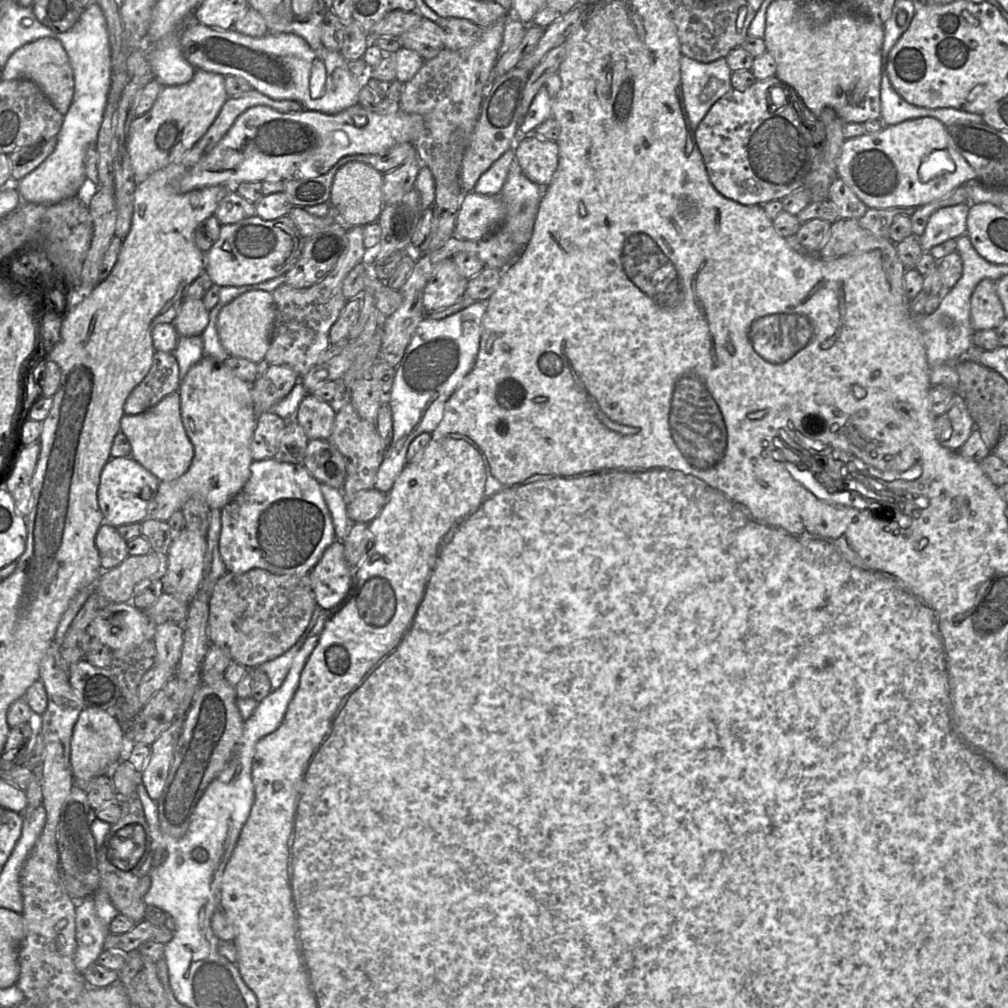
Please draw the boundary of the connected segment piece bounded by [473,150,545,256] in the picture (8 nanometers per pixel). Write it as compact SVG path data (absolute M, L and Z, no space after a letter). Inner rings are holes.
M513 150L506 151L497 159L475 184L473 192L482 195L498 195L502 200L506 212L506 218L502 223L503 228L516 244L517 256L531 239L544 189L522 173Z

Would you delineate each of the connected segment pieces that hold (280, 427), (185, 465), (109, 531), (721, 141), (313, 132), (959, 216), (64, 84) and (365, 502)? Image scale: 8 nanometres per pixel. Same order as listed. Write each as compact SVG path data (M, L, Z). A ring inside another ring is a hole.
M265 412L257 418L256 428L255 428L252 442L251 442L251 454L252 454L253 461L261 461L264 459L270 459L275 456L277 452L280 436L286 426L287 421L289 420L292 420L292 419L284 420L273 412Z
M178 391L167 395L154 407L141 414L124 414L121 419L121 431L130 442L131 457L159 481L175 480L189 469L194 457L194 446L183 426Z
M106 522L98 529L95 544L102 572L118 566L128 556L127 541L121 537L117 528Z
M775 75L762 81L756 80L744 90L732 88L710 108L694 130L694 138L709 179L720 194L742 205L763 205L773 200L781 200L806 187L809 176L818 167L821 159L825 128L795 89ZM771 87L781 88L785 96L784 106L774 112L770 111L774 104L771 100Z
M255 106L249 108L247 111L242 113L234 122L229 131L225 134L225 136L217 143L217 145L205 154L195 165L193 165L186 174L179 180L178 182L178 192L179 193L187 193L196 189L208 187L208 186L225 186L225 187L235 187L242 182L257 182L257 181L285 181L285 180L299 180L299 179L308 179L314 178L320 175L327 173L340 159L345 156L355 155L355 154L379 154L387 151L391 147L401 144L401 143L412 143L416 141L419 137L421 137L423 131L425 129L424 118L419 114L406 114L404 112L391 112L391 113L376 113L366 111L365 115L360 113L347 114L347 109L339 112L337 114L324 114L319 111L311 111L308 109L302 109L295 113L282 114L279 113L270 107L267 106ZM357 116L365 116L366 123L362 126L358 126L355 123L355 117Z
M970 203L940 208L929 218L924 233L919 237L924 252L949 240L957 239L967 231Z
M50 37L40 38L17 49L2 68L1 79L19 78L33 81L53 106L65 116L73 101L75 82L69 56L59 40Z
M377 489L360 491L347 503L348 518L352 523L369 524L380 514L386 501L387 494Z

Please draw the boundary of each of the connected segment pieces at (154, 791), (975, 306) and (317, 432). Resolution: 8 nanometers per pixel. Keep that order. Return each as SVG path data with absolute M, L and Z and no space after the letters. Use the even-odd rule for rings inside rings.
M177 716L150 746L150 756L140 773L140 782L149 797L158 801L165 787L174 749L181 733L185 716Z
M983 279L971 295L971 322L976 332L996 329L1006 318L1003 304L997 294L997 281Z
M307 394L296 411L296 421L309 440L328 440L333 429L336 412L332 404Z

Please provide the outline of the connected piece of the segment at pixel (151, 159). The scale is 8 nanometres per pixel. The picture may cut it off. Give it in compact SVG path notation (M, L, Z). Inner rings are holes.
M196 69L192 80L177 86L165 86L153 107L144 115L134 118L128 134L128 152L137 184L174 161L178 161L208 131L223 105L229 98L225 88L225 76L202 69Z

